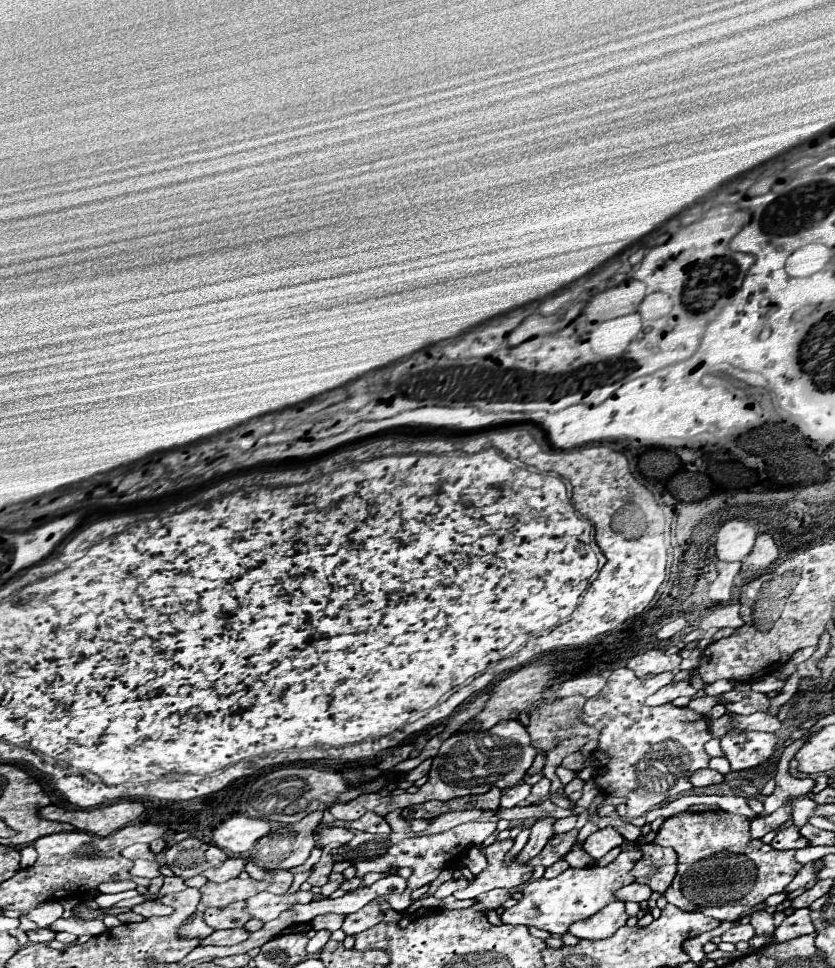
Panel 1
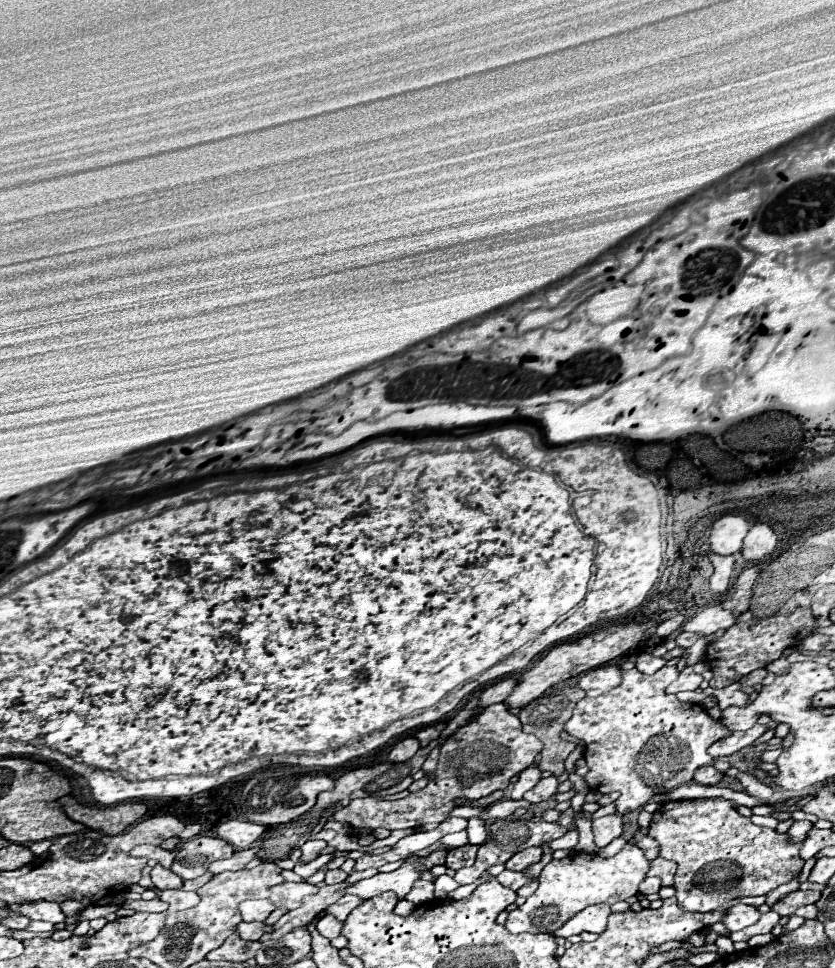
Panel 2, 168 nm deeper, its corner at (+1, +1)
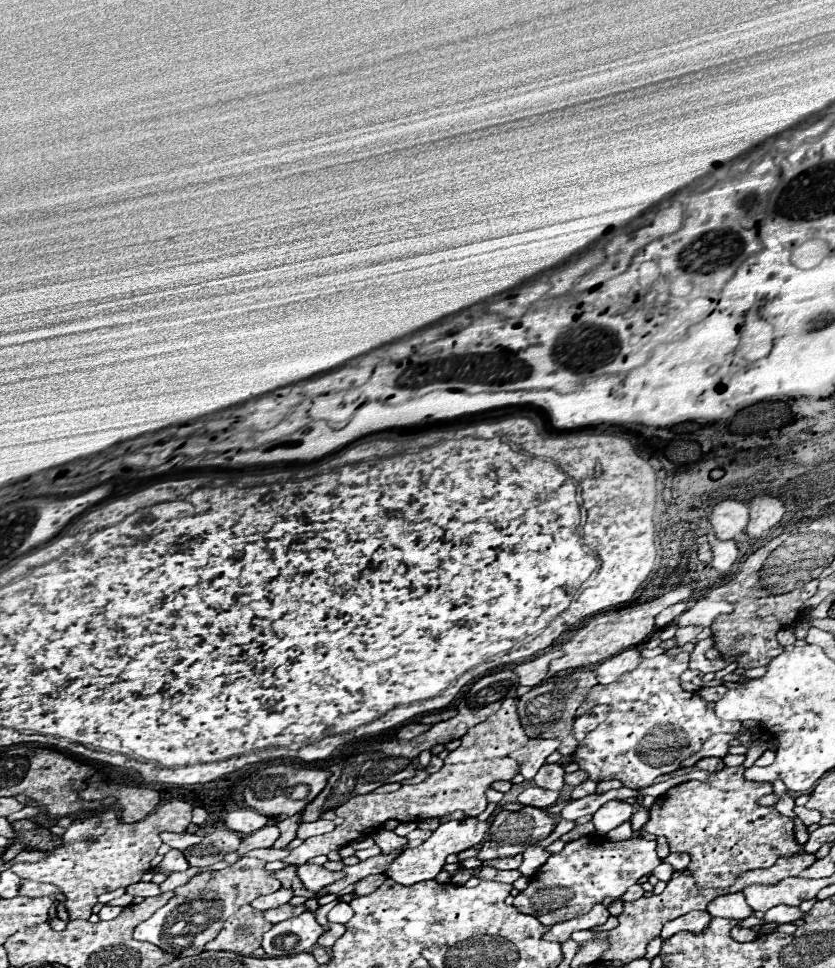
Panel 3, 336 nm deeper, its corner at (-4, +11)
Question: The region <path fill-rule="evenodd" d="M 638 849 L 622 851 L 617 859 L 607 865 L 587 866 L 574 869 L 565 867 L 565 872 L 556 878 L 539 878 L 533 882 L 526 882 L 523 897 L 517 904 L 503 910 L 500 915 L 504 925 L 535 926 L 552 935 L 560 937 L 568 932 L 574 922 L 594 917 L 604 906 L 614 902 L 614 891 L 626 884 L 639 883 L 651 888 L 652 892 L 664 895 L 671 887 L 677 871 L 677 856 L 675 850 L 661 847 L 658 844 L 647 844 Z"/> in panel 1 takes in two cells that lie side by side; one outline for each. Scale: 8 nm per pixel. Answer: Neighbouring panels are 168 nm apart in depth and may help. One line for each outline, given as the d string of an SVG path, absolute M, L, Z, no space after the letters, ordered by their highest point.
M647 844L641 850L641 858L635 861L630 871L634 883L644 884L652 892L664 895L671 887L677 871L675 850L658 844Z
M635 848L622 851L617 859L607 865L593 864L580 869L565 867L565 872L556 878L547 880L542 877L533 882L526 882L522 891L523 897L511 908L503 910L503 914L500 915L501 920L504 925L535 926L549 934L561 937L568 932L574 922L594 917L596 912L610 902L614 902L616 900L614 891L626 884L634 883L630 871L641 856L641 851Z

